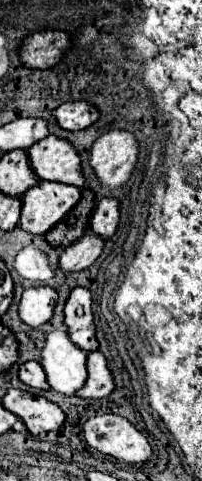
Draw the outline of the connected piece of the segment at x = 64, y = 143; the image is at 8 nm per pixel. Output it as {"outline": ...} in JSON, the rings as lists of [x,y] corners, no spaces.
{"outline":[[[49,135],[47,139],[31,145],[27,153],[31,167],[39,179],[83,187],[85,175],[81,167],[81,157],[71,141]]]}

